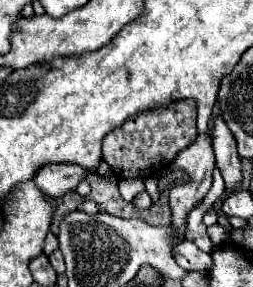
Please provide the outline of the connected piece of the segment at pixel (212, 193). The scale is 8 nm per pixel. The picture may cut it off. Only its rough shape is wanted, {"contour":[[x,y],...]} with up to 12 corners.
{"contour":[[219,168],[213,170],[213,184],[203,208],[209,210],[211,204],[223,196],[225,182]]}

